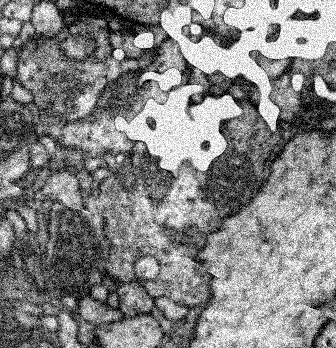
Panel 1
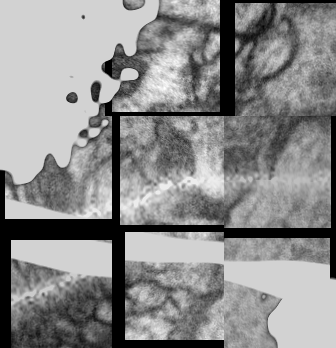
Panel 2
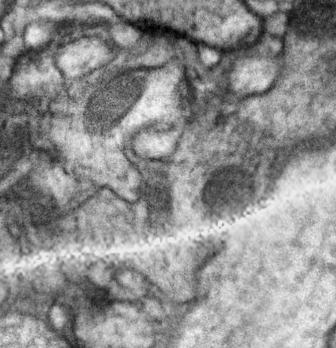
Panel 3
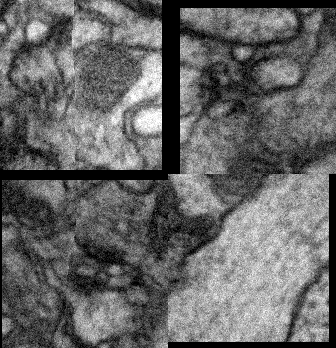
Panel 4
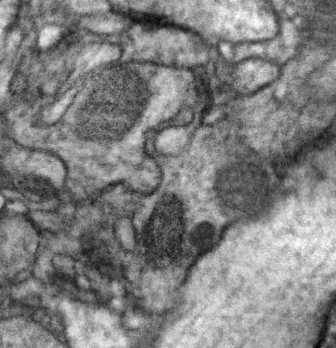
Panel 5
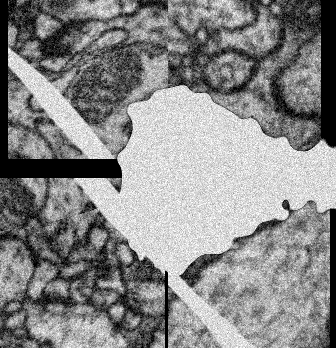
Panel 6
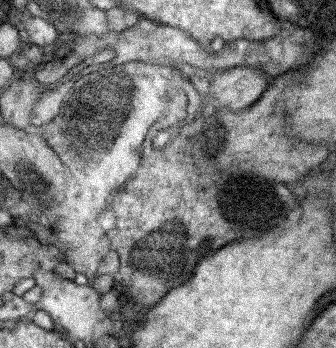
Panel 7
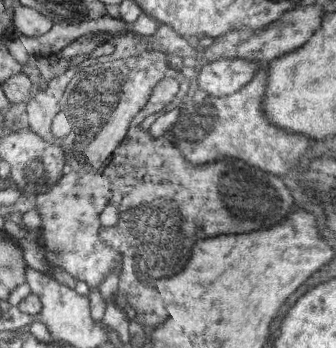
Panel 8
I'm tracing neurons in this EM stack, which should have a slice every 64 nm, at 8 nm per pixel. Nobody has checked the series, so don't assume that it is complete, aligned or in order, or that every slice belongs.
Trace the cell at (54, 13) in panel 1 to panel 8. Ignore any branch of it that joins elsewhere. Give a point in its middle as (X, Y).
(28, 23)

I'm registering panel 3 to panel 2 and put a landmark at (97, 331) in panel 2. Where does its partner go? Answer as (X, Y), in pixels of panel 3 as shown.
(90, 294)

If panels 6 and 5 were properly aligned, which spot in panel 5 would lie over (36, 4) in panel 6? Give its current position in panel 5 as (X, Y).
(39, 14)

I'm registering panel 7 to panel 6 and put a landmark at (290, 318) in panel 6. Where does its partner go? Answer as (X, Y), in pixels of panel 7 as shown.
(276, 316)

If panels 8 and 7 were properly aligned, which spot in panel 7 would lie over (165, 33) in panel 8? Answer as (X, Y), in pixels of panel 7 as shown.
(169, 36)

